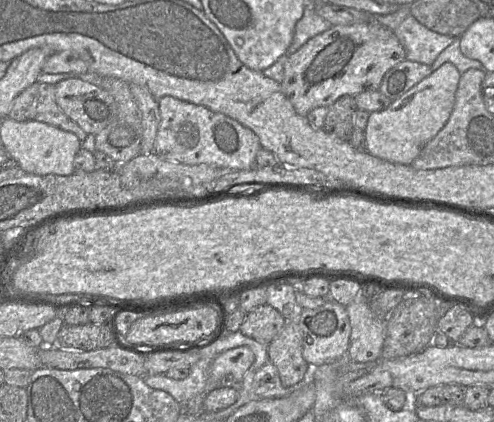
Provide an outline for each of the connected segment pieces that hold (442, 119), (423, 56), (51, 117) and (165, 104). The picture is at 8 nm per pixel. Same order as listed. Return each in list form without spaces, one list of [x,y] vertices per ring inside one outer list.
[[[451,63],[440,66],[383,111],[372,112],[364,131],[367,152],[379,159],[410,165],[449,120],[461,74]]]
[[[409,15],[394,29],[394,34],[405,51],[405,60],[431,66],[439,54],[450,46],[455,38],[431,31],[413,15]]]
[[[35,82],[19,93],[9,109],[8,118],[18,122],[37,121],[70,132],[82,143],[87,133],[59,108],[52,84]]]
[[[164,96],[158,101],[160,123],[154,144],[155,155],[166,161],[185,165],[207,164],[235,170],[250,170],[255,166],[256,153],[261,145],[256,134],[250,129],[228,116],[171,96]]]

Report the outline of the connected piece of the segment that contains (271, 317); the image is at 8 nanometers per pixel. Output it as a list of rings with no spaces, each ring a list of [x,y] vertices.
[[[265,304],[246,314],[239,331],[259,343],[268,345],[286,324],[287,320],[279,311]]]

